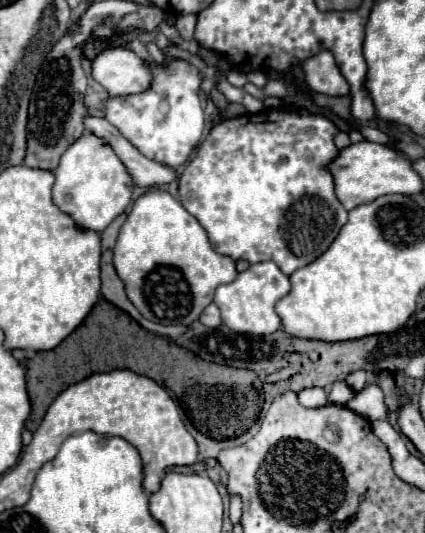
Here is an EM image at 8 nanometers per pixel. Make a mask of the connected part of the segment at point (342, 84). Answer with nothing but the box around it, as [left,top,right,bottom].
[302,51,348,95]

